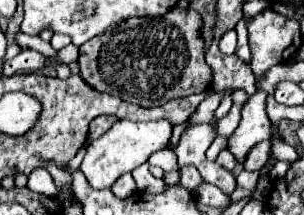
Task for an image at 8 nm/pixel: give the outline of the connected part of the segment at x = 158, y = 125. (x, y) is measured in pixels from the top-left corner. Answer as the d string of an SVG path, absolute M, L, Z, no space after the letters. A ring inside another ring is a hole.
M127 119L117 121L107 133L103 133L101 137L93 139L93 143L89 143L87 155L81 163L81 171L85 173L93 189L109 189L113 181L117 181L123 173L137 169L139 165L147 163L151 153L165 149L167 143L171 141L173 129L175 125L169 123L167 119L153 121L153 123L135 123Z

